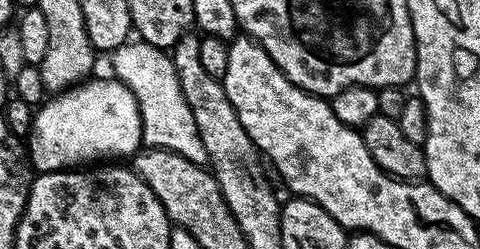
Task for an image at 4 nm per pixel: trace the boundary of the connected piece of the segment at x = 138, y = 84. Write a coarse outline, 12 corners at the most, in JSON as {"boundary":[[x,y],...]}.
{"boundary":[[111,52],[138,101],[143,146],[207,164],[171,54]]}

